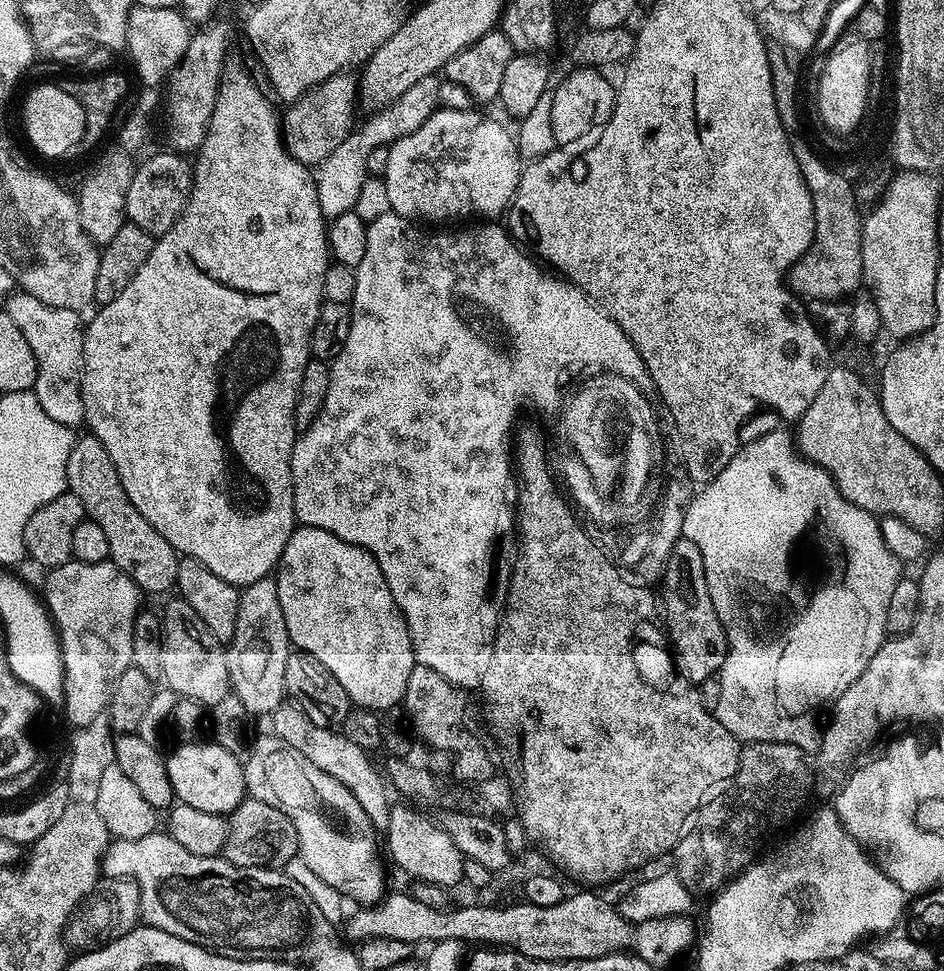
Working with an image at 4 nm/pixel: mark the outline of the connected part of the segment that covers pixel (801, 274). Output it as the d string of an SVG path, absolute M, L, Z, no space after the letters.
M825 199L822 205L812 202L813 208L813 234L811 246L804 252L802 258L789 269L786 277L789 288L803 301L824 301L845 299L853 295L861 287L863 281L861 240L863 217L859 212L857 199Z

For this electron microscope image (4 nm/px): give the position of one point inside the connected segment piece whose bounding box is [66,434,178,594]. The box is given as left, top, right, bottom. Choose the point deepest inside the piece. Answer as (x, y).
(137, 549)

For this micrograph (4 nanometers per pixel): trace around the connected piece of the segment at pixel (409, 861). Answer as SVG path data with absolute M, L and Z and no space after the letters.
M400 802L397 806L389 807L388 850L392 860L405 872L412 876L413 881L425 880L428 884L436 884L445 890L451 889L451 884L460 884L464 879L464 861L466 857L460 853L458 846L454 846L454 838L446 834L435 819L432 820L424 812L411 808L411 803Z

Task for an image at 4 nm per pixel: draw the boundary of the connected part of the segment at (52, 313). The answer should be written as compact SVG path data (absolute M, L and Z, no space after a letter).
M13 291L6 301L6 311L14 318L14 326L22 330L30 350L36 359L35 394L42 410L60 422L62 426L75 429L84 421L84 407L80 392L80 373L84 356L84 322L77 310L51 308L46 302L38 302L29 292Z

